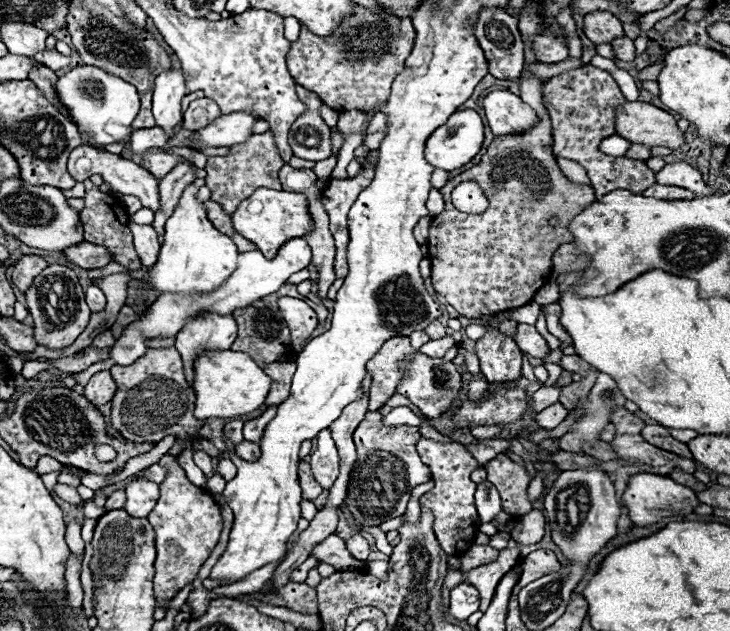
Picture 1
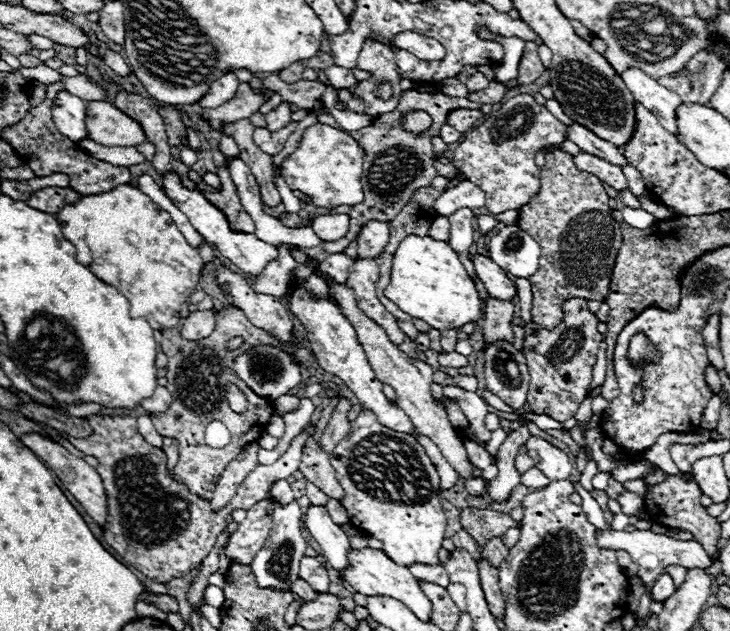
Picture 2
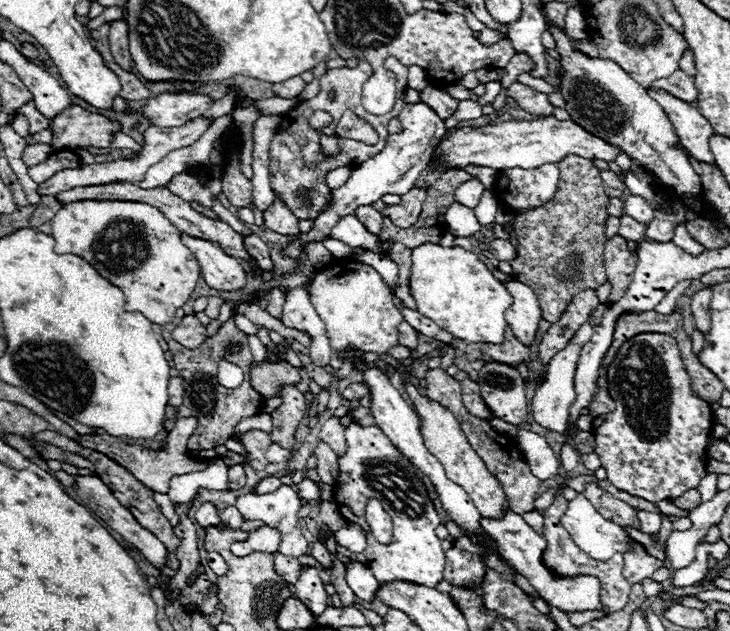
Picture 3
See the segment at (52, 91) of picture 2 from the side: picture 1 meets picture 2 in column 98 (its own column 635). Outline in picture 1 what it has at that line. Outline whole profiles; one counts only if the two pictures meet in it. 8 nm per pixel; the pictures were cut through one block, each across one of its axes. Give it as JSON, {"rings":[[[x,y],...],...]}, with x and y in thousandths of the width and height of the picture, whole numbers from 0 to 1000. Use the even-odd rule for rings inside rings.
{"rings":[[[797,105],[775,117],[764,117],[745,130],[742,152],[756,190],[759,244],[773,247],[775,254],[789,254],[808,276],[816,317],[847,298],[877,307],[890,298],[890,292],[896,292],[899,276],[885,263],[885,257],[830,247],[819,235],[819,228],[836,216],[836,206],[841,206],[841,171],[858,162],[847,133],[830,111],[816,105]]]}

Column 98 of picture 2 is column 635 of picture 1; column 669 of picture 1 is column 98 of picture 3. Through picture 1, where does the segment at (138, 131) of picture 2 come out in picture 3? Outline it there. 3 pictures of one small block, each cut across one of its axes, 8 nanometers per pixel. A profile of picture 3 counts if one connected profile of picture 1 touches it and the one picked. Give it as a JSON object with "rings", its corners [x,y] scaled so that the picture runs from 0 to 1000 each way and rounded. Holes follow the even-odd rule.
{"rings":[[[110,168],[90,171],[82,184],[77,184],[77,190],[68,193],[68,200],[74,206],[74,238],[99,238],[104,231],[148,235],[156,222],[156,212],[167,206],[162,193],[121,177]]]}

